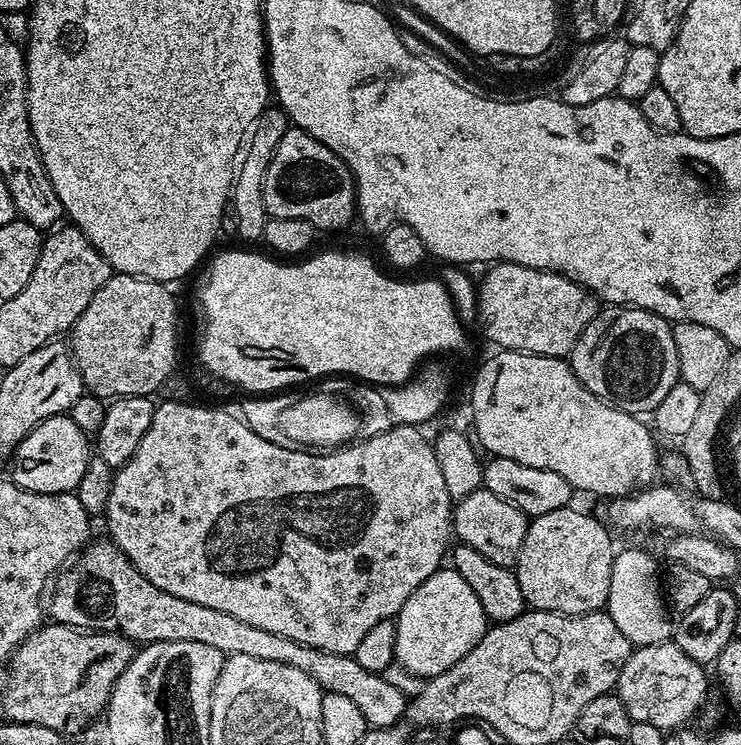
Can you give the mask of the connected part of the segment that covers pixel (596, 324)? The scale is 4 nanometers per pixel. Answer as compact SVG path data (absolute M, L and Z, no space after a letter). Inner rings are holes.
M608 306L597 311L596 316L582 330L578 342L572 347L570 363L574 374L594 393L597 400L604 400L621 408L623 412L650 414L662 402L662 397L680 380L678 370L678 350L674 350L672 324L658 314L641 308Z

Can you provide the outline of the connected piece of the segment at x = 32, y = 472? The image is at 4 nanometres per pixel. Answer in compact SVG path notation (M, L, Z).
M71 415L46 418L22 442L10 457L12 483L38 494L58 494L59 492L75 492L78 482L82 482L82 474L86 474L86 466L90 459L89 433L78 430L74 426Z

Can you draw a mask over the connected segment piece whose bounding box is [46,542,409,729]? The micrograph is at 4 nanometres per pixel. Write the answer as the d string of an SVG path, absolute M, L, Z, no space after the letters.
M110 542L89 543L55 577L46 612L57 624L69 624L89 632L118 632L140 646L159 640L203 642L206 646L214 646L214 650L224 653L225 657L247 654L250 658L263 658L266 662L289 664L294 666L294 670L302 670L302 674L310 674L310 678L314 678L324 692L350 698L350 702L362 710L362 718L366 718L369 729L389 728L401 723L404 709L408 707L409 697L390 686L381 673L362 670L355 655L330 654L314 646L302 646L302 642L294 642L294 638L282 638L282 634L258 630L258 626L250 626L250 622L241 622L230 614L222 614L222 610L210 610L210 606L186 602L186 598L174 598L174 594L158 590L158 586L146 579L126 558L126 554Z

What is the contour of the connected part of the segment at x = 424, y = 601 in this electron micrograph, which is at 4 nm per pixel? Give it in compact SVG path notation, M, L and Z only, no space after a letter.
M441 566L410 598L406 598L406 606L395 616L396 621L396 659L395 663L401 668L405 668L410 674L421 678L431 678L450 670L454 662L462 662L474 646L485 634L488 633L490 621L486 613L482 610L482 602L474 595L474 590L470 590L470 585L462 574L458 574L451 566Z

